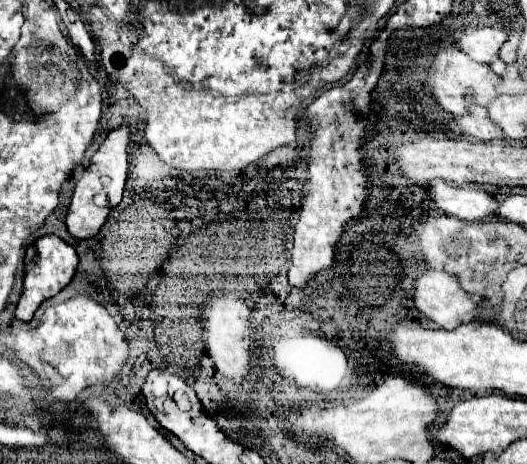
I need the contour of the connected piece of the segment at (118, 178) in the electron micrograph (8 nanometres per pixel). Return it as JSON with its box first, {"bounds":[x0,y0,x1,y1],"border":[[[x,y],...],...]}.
{"bounds":[67,126,131,238],"border":[[[121,126],[121,128],[115,128],[113,132],[109,132],[105,142],[99,146],[95,156],[91,158],[89,168],[77,180],[77,186],[75,186],[73,198],[71,198],[71,206],[67,212],[67,230],[75,238],[95,236],[99,232],[99,228],[103,226],[103,222],[107,220],[111,208],[115,208],[121,202],[123,188],[127,182],[127,168],[129,168],[129,160],[127,160],[129,142],[131,142],[129,126]]]}

